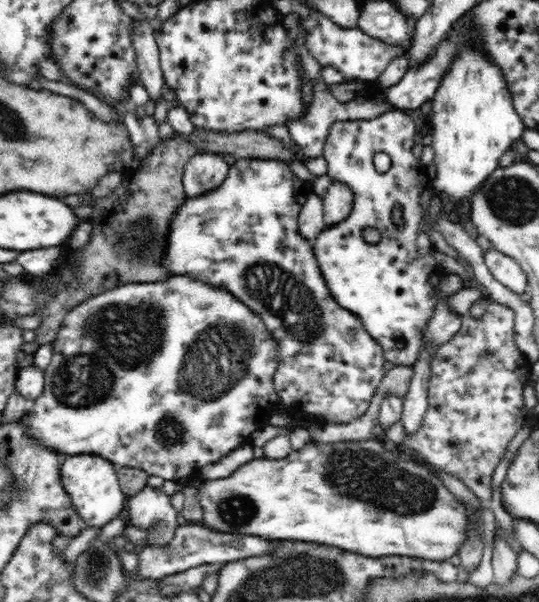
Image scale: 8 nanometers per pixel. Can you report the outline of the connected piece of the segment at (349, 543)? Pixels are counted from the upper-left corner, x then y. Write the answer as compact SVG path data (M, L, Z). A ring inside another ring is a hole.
M363 440L311 441L283 459L253 458L229 477L198 484L198 500L203 508L201 524L215 531L323 543L370 558L407 556L443 563L458 554L471 512L435 474L429 472L427 465L417 465L413 460L403 461L401 455L387 451L381 443Z

